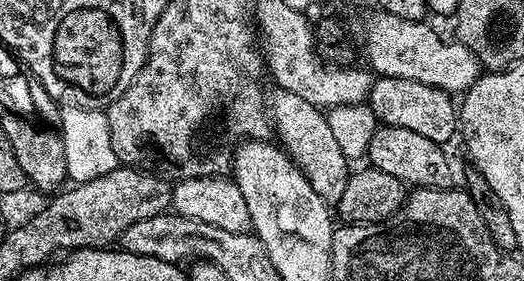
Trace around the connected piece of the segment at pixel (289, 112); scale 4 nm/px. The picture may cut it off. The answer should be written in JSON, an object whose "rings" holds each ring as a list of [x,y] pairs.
{"rings":[[[276,89],[273,98],[273,134],[278,145],[292,160],[298,164],[299,170],[313,184],[313,192],[321,196],[328,204],[338,204],[341,192],[345,192],[345,184],[349,177],[349,160],[341,152],[337,140],[333,136],[333,128],[329,128],[327,114],[309,100],[301,100],[301,96],[293,96],[293,92]]]}

